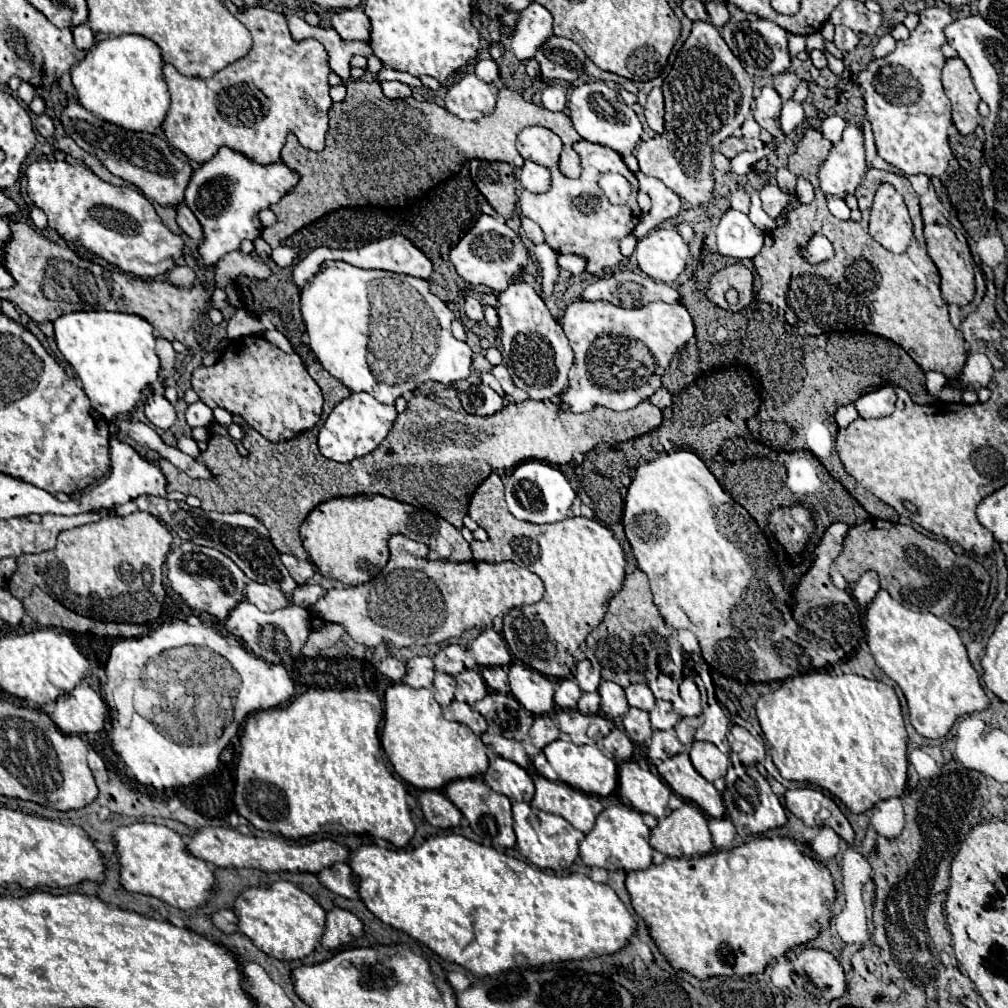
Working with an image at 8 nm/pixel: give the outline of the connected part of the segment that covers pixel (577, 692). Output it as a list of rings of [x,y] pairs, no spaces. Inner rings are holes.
[[[561,680],[555,688],[555,704],[563,710],[577,708],[577,700],[581,696],[581,688],[577,686],[575,680]]]

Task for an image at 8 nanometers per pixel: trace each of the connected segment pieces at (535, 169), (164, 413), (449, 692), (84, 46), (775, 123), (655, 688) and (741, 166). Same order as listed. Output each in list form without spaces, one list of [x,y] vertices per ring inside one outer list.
[[[525,162],[523,164],[523,172],[519,176],[523,188],[531,190],[531,192],[545,192],[545,188],[549,188],[549,172],[547,168],[541,168],[539,164],[533,162]]]
[[[155,394],[149,396],[145,402],[145,416],[155,428],[161,428],[161,430],[171,428],[177,418],[173,404],[165,396],[155,396]]]
[[[437,672],[435,674],[435,680],[433,680],[433,694],[435,694],[435,700],[447,708],[453,700],[453,692],[455,692],[455,678],[449,676],[449,674],[443,674],[443,672]]]
[[[79,24],[79,26],[73,26],[71,28],[73,32],[73,38],[75,38],[75,46],[81,48],[81,50],[89,50],[93,44],[95,44],[95,38],[93,38],[93,32],[87,24]]]
[[[765,86],[759,94],[759,98],[755,98],[753,116],[755,116],[757,124],[761,128],[765,128],[773,138],[781,136],[781,128],[779,128],[781,106],[783,106],[783,100],[781,100],[781,96],[777,96],[777,90],[773,86]]]
[[[659,674],[655,681],[648,683],[656,699],[671,701],[670,697],[678,691],[679,684],[665,674]]]
[[[767,148],[763,150],[763,152],[747,152],[747,154],[739,154],[739,156],[735,156],[733,160],[731,160],[731,172],[735,172],[735,174],[739,174],[739,176],[745,176],[745,174],[749,174],[751,172],[751,168],[753,168],[753,164],[761,158],[761,156],[765,156],[767,154]]]

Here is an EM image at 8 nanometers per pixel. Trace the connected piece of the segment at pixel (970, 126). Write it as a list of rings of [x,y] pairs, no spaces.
[[[949,58],[943,66],[943,88],[947,98],[951,100],[953,108],[953,124],[959,130],[961,136],[973,134],[983,118],[977,110],[979,94],[973,86],[973,80],[969,76],[969,68],[965,68],[965,62],[961,58]]]

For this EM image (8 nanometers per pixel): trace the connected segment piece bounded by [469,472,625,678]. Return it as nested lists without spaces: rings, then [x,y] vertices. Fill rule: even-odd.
[[[493,472],[489,478],[473,492],[471,502],[469,502],[469,516],[485,528],[489,534],[487,542],[471,542],[471,550],[475,560],[519,560],[521,566],[527,570],[535,572],[543,582],[545,582],[545,596],[541,602],[523,606],[523,608],[513,608],[505,616],[505,626],[503,626],[503,636],[509,644],[511,654],[521,660],[523,664],[529,664],[531,668],[537,668],[537,672],[545,676],[555,676],[555,678],[571,678],[573,670],[573,656],[571,652],[585,642],[585,636],[603,620],[607,600],[619,592],[623,580],[625,580],[625,556],[623,548],[619,542],[613,538],[613,534],[599,522],[599,520],[589,520],[581,516],[565,518],[561,522],[553,524],[531,524],[517,520],[505,504],[505,494],[503,494],[503,482],[501,478]]]

